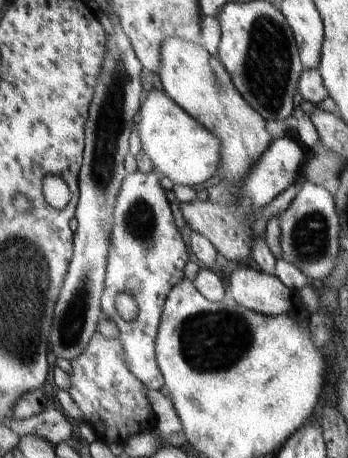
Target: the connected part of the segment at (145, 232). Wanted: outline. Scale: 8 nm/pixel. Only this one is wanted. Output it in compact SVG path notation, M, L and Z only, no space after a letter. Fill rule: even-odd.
M137 170L127 174L113 212L101 309L118 327L127 368L152 390L160 391L165 386L157 363L155 340L168 293L185 278L188 260L186 244L174 224L170 202L156 171L143 173ZM120 293L132 295L138 305L139 313L134 320L124 320L118 314L115 300Z

